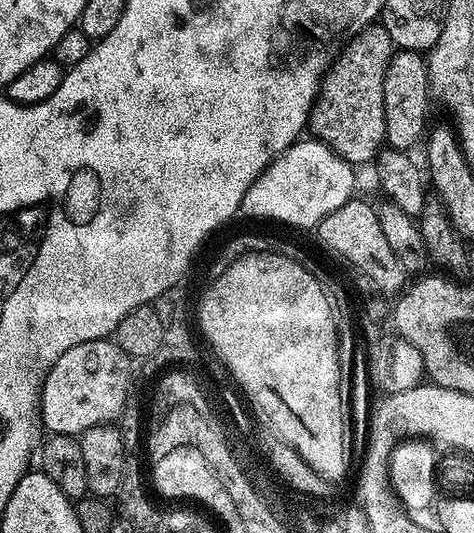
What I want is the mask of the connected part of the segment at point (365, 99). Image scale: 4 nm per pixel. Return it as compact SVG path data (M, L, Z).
M365 29L356 43L347 46L348 56L333 72L331 82L323 82L316 106L308 119L311 134L338 152L347 163L370 164L386 147L384 90L386 69L394 54L394 44L386 29Z

